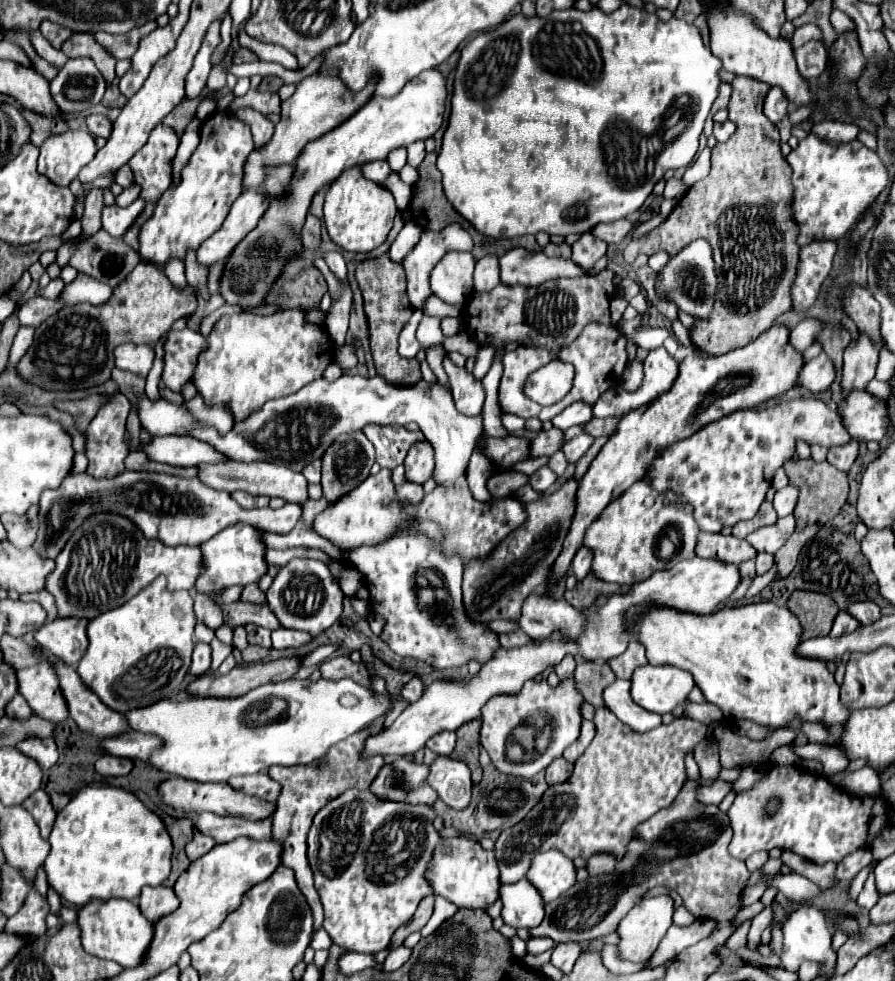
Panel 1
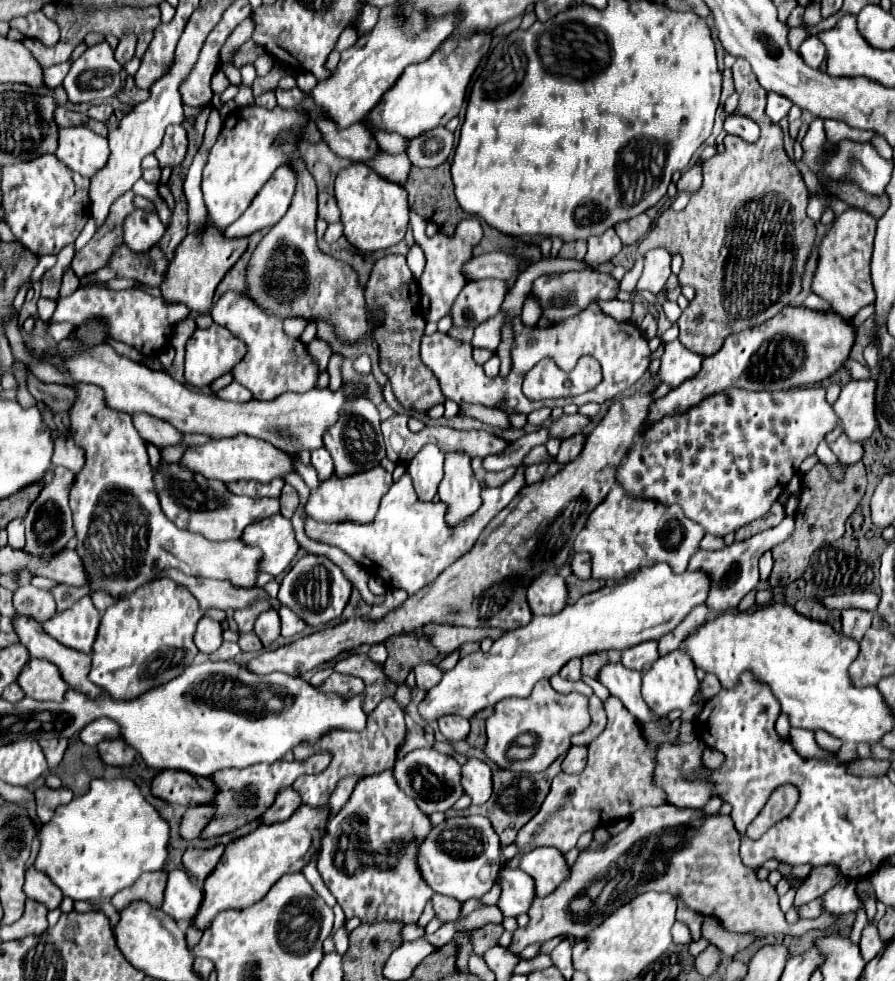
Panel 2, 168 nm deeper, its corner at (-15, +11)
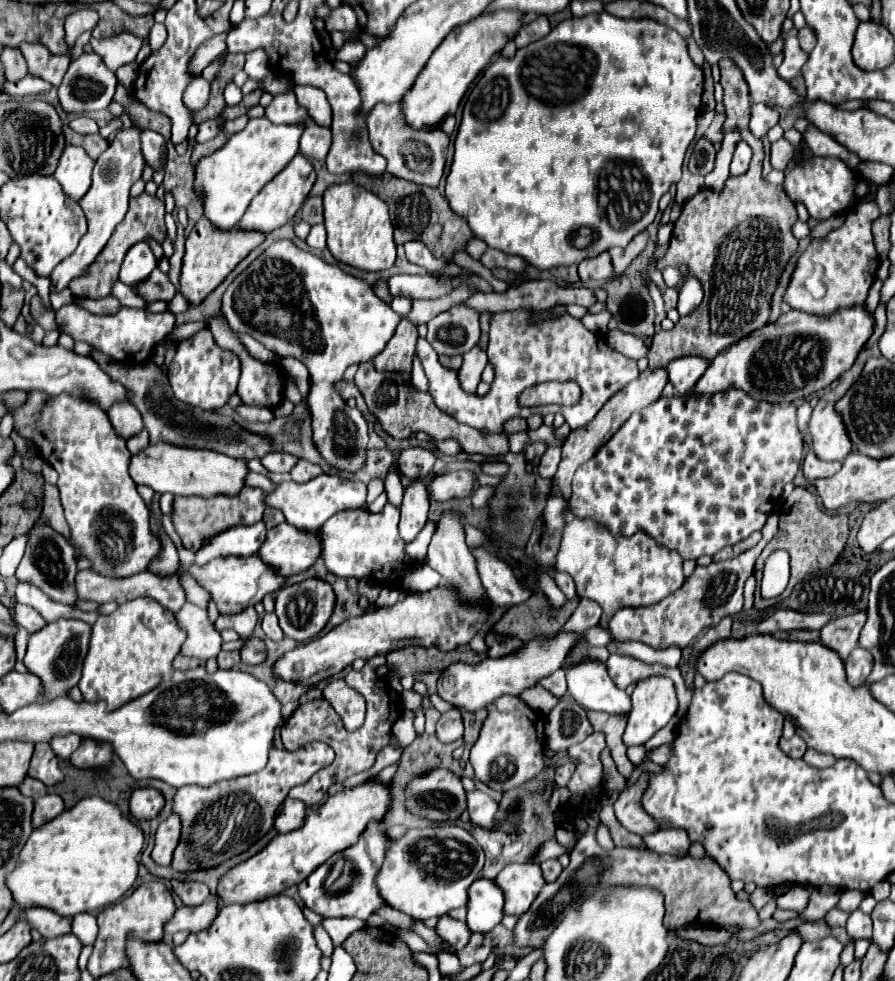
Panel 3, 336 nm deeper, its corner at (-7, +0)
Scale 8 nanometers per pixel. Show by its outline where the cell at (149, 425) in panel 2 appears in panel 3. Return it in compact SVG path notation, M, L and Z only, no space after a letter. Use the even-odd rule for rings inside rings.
M132 403L112 405L108 417L110 417L110 423L114 425L116 433L124 439L130 439L144 429L144 421L140 417L140 411L136 411L136 407Z

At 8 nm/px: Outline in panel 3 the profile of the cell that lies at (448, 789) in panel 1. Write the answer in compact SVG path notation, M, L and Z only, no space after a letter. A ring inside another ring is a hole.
M480 789L468 791L466 793L468 799L468 813L470 813L470 821L474 825L480 827L496 827L496 801L492 797L488 797L486 793L482 793Z

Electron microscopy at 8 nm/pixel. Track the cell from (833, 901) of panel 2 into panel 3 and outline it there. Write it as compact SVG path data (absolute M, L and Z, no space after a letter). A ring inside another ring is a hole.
M852 911L848 917L848 935L858 939L858 937L872 937L872 919L870 915L858 911Z

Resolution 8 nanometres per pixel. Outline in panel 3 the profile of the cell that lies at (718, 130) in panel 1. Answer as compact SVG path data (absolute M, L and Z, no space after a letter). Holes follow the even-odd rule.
M740 141L734 149L734 157L732 157L732 165L730 165L730 175L740 175L748 169L752 159L752 149L746 141Z

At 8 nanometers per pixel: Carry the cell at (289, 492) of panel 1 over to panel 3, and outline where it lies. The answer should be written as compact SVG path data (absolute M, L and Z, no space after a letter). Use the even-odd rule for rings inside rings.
M164 441L156 445L148 445L144 451L132 457L130 475L136 483L144 483L158 493L172 493L172 495L236 495L246 485L246 475L250 473L248 461L234 459L224 453L216 453L210 449L196 449L196 447L174 447Z

